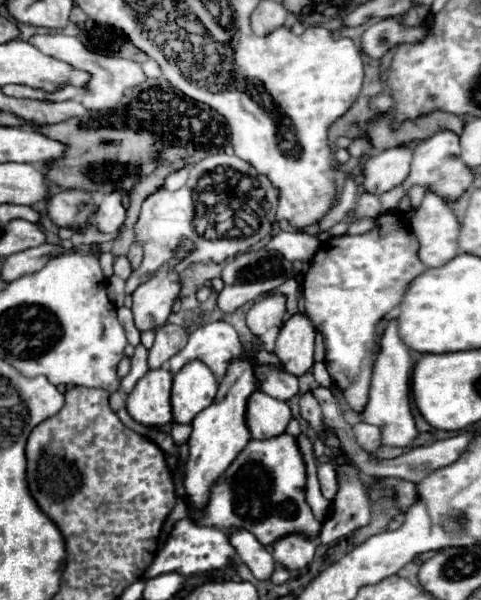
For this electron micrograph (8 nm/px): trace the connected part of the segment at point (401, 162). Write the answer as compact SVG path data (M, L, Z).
M415 144L413 146L395 146L389 150L383 150L375 156L369 156L367 162L363 164L365 190L375 196L381 196L383 192L401 184L409 174L413 148L415 148Z

